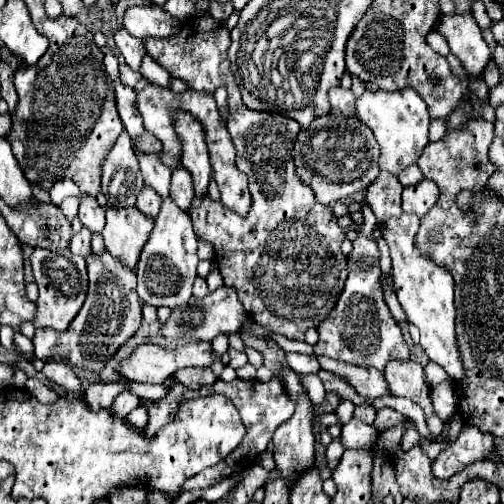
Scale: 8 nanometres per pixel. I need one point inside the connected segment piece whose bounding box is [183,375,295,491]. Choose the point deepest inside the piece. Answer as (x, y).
(262, 405)

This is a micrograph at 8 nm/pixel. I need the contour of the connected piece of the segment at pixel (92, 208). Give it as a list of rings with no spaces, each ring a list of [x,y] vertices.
[[[79,195],[79,219],[91,231],[101,231],[105,225],[105,209],[97,203],[95,197]]]

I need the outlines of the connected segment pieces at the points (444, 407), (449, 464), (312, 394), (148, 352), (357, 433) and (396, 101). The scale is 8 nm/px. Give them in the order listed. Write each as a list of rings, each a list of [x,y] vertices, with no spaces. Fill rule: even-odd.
[[[445,379],[437,387],[431,389],[431,399],[435,413],[445,421],[457,411],[457,393],[455,393],[455,383],[451,379]]]
[[[463,425],[457,439],[449,441],[447,447],[433,459],[433,475],[439,479],[449,479],[473,461],[483,461],[493,447],[493,435],[475,429],[475,425]]]
[[[303,375],[301,381],[303,381],[303,387],[305,387],[309,399],[313,401],[313,405],[323,405],[323,397],[327,393],[325,393],[325,387],[321,385],[321,379],[317,375]]]
[[[141,343],[133,355],[119,363],[117,371],[123,379],[145,379],[163,385],[179,369],[205,365],[209,365],[209,343],[189,343],[177,349]]]
[[[351,419],[347,425],[343,425],[343,433],[341,433],[341,441],[345,445],[345,449],[359,449],[359,447],[367,447],[373,445],[377,439],[375,427],[367,425],[359,419]]]
[[[401,89],[395,93],[389,91],[365,91],[357,99],[357,117],[373,131],[377,143],[381,145],[379,167],[393,175],[399,175],[409,165],[415,165],[419,155],[429,143],[431,115],[425,101],[415,93],[415,89]]]

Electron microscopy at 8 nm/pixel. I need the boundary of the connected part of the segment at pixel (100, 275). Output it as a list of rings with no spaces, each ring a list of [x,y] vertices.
[[[103,251],[99,257],[95,253],[87,255],[87,271],[89,291],[79,317],[75,317],[75,321],[71,321],[63,333],[55,333],[55,329],[35,331],[33,345],[37,359],[63,359],[71,365],[99,371],[109,361],[109,357],[139,329],[143,301],[135,289],[135,271],[123,269],[123,265],[119,265],[119,261],[115,261],[115,257],[111,257],[107,251]]]

